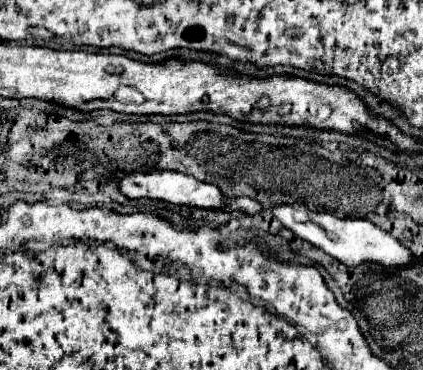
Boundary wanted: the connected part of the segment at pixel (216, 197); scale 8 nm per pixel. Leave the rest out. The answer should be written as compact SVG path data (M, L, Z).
M123 171L115 173L115 179L119 181L121 191L129 197L129 199L159 199L159 201L167 201L173 205L187 205L187 207L199 207L199 209L221 209L221 211L241 211L245 215L257 215L263 211L261 203L251 199L251 197L225 197L221 189L217 189L211 183L203 183L197 181L191 175L185 173L177 173L177 171L153 171L153 173L131 173L125 175Z

